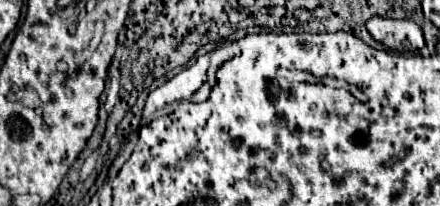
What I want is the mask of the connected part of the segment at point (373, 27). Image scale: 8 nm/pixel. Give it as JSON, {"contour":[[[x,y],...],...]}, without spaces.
{"contour":[[[372,17],[366,21],[366,29],[370,35],[396,51],[416,51],[424,47],[422,29],[412,19],[386,19]]]}

